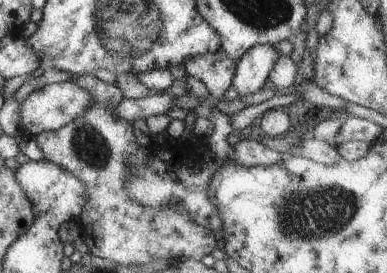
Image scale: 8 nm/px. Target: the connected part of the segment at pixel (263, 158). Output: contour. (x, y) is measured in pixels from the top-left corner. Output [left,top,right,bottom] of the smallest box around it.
[230,138,287,167]

